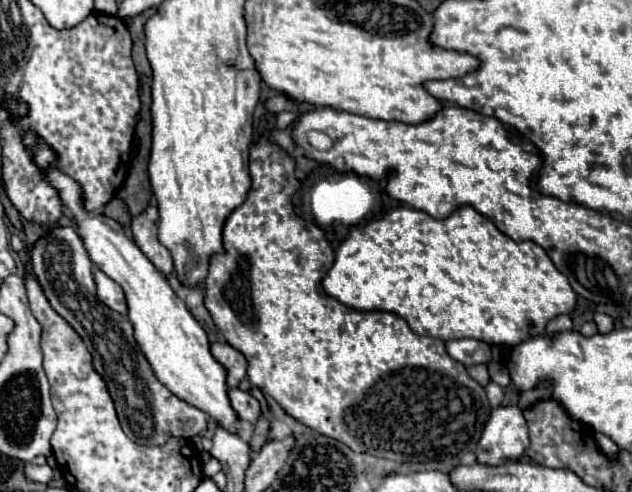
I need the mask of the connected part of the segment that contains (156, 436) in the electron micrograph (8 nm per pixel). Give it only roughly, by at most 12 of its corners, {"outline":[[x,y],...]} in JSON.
{"outline":[[74,227],[32,247],[52,309],[86,341],[140,445],[206,431],[154,377],[128,317],[98,301]]}

